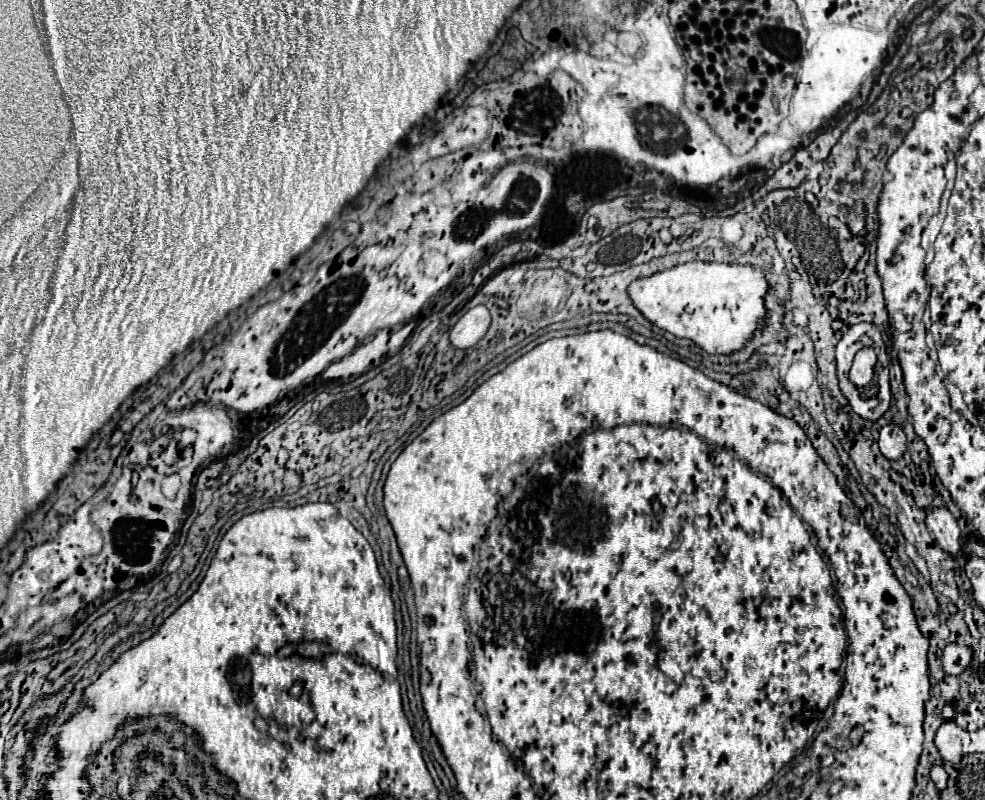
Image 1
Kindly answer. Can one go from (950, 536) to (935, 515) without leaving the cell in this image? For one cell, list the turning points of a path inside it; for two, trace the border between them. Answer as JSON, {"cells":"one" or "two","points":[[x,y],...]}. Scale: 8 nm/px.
{"cells":"one","points":[[949,521]]}

